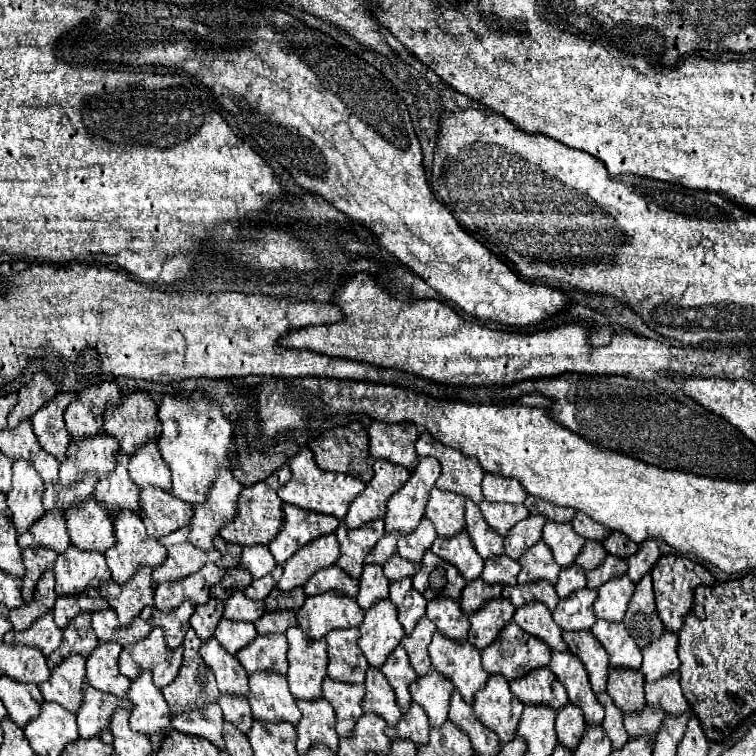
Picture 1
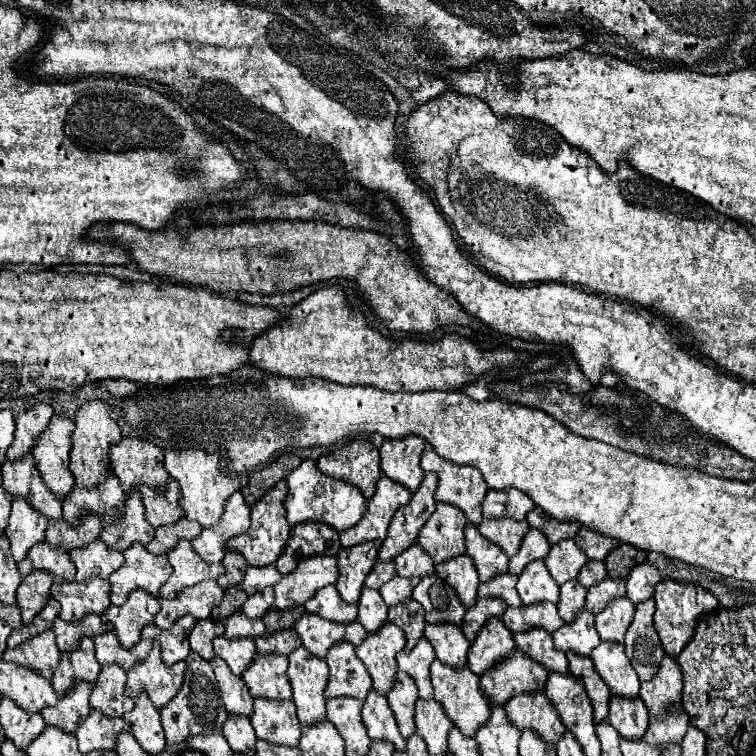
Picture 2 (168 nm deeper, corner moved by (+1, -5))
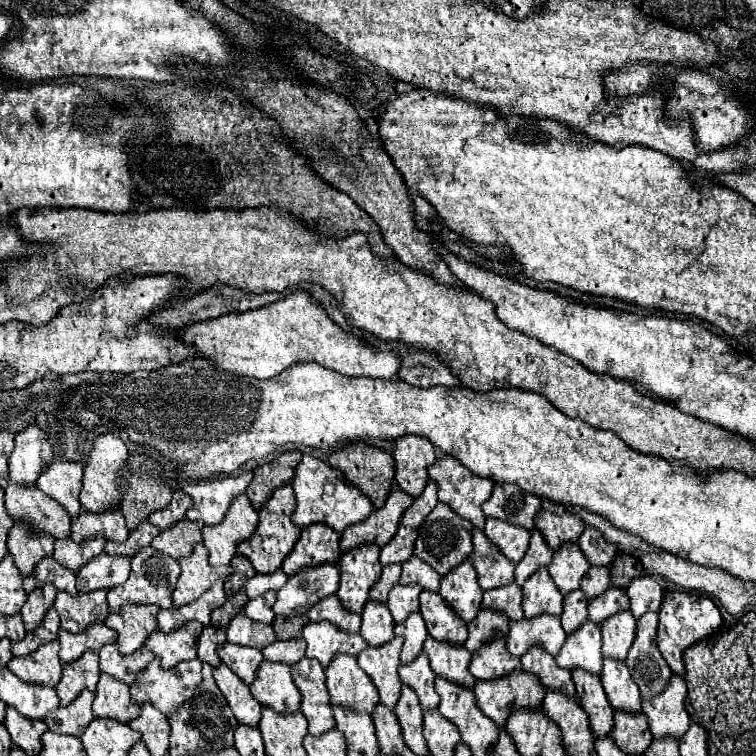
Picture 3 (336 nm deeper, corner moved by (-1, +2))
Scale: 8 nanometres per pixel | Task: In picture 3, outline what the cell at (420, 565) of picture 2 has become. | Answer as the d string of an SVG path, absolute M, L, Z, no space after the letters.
M411 557L407 563L403 563L399 585L417 583L427 591L439 591L439 581L441 577L435 575L435 571L431 571L431 567L427 567L427 563L423 563L419 557Z

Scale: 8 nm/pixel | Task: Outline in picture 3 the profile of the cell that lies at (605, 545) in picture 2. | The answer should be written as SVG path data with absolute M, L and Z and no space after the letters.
M587 527L585 531L583 531L583 535L579 537L579 541L577 541L577 545L579 545L579 549L583 551L583 555L587 557L587 561L591 563L591 565L595 565L595 567L609 567L611 563L613 563L613 559L615 559L615 545L611 545L611 543L607 543L605 539L601 539L599 537L599 533L593 529L593 527Z

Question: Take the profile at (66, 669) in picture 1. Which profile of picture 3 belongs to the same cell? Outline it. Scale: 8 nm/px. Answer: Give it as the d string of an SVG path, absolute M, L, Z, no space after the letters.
M83 691L69 707L59 707L51 711L45 717L45 723L53 733L81 737L87 725L95 719L91 711L91 703L93 703L93 693Z

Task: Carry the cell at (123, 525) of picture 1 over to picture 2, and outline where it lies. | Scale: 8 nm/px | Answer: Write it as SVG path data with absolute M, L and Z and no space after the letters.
M135 542L123 550L125 564L117 568L111 576L111 604L121 606L133 590L147 590L159 598L159 588L171 576L171 566L167 556L155 556L147 552L141 542Z

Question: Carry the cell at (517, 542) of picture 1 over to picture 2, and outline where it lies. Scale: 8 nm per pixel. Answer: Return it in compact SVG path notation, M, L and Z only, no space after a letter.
M531 528L523 542L521 542L521 548L515 556L509 558L509 572L513 574L521 574L521 568L525 568L529 562L533 560L543 560L545 554L549 552L549 542L545 538L545 534L541 534L541 530L537 528Z

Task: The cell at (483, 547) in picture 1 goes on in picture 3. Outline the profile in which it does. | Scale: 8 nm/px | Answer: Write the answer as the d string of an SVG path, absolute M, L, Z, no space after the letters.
M479 529L473 531L473 553L469 561L477 571L477 579L483 591L513 583L515 565Z

